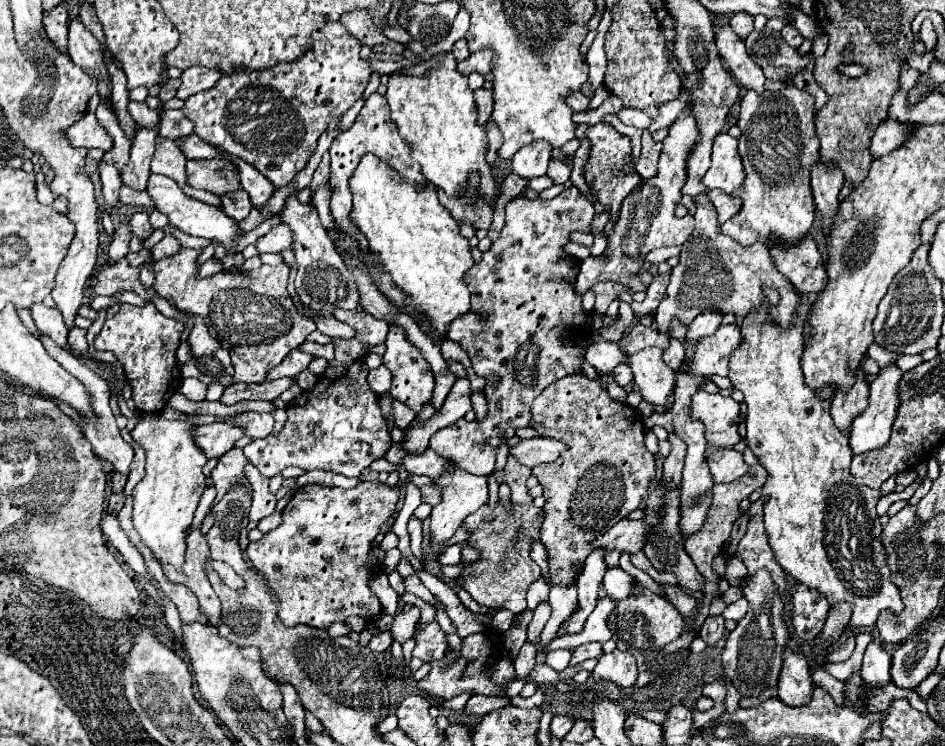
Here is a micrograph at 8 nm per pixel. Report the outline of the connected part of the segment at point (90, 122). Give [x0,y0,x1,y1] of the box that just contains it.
[64,112,112,148]

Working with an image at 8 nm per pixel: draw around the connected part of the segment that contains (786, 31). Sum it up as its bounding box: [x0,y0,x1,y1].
[782,26,802,48]

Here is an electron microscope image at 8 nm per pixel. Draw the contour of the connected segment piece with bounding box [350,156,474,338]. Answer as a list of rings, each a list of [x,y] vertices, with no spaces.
[[[364,156],[350,178],[350,192],[354,194],[354,210],[350,214],[354,224],[368,238],[370,252],[380,258],[394,286],[406,296],[400,310],[416,322],[426,320],[436,336],[440,336],[444,322],[446,338],[448,324],[472,312],[466,272],[472,268],[474,258],[468,240],[460,236],[458,222],[440,206],[436,186],[426,184],[418,192],[416,186],[406,184],[386,162],[376,156]]]

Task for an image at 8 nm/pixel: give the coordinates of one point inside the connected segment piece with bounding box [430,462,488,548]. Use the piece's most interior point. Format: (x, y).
(462, 493)

